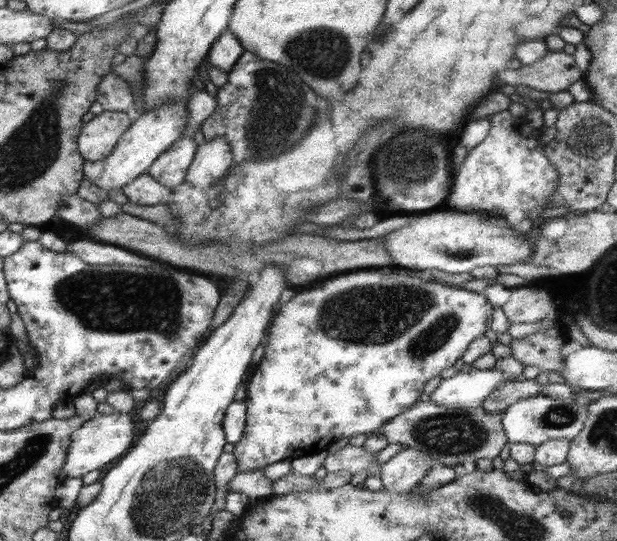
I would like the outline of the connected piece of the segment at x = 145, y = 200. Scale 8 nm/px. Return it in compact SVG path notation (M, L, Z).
M146 172L121 187L121 192L129 202L141 206L164 204L169 198L169 191L170 189L154 181Z

